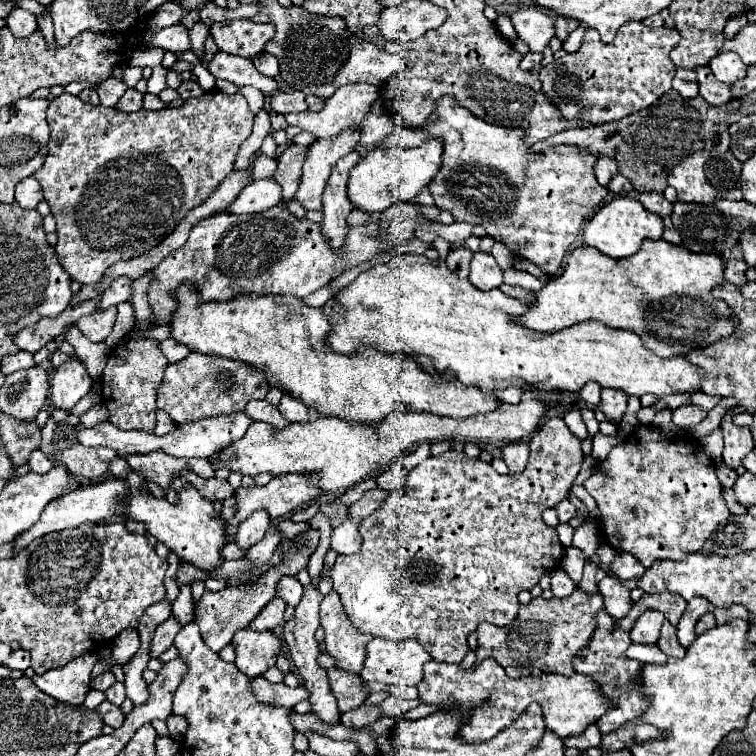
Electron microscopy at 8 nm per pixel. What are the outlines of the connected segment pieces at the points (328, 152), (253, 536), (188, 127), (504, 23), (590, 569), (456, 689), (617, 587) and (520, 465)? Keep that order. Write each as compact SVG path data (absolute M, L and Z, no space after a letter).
M353 126L351 130L343 130L343 134L337 134L335 138L319 138L315 140L309 150L307 158L303 162L303 176L299 182L299 190L295 194L295 200L305 210L319 210L323 208L321 194L325 190L327 178L331 176L333 164L349 154L361 138L361 126Z
M263 510L253 512L253 514L239 526L235 544L237 544L243 552L247 552L251 546L255 546L255 542L259 542L259 540L265 536L265 532L267 532L269 526L271 526L271 518L269 518L267 512L263 512Z
M211 90L201 98L189 98L185 100L185 106L181 108L163 108L159 112L149 112L149 110L139 110L139 112L121 112L115 108L105 108L105 106L91 106L87 102L83 102L79 96L71 96L67 92L63 92L59 98L55 98L49 104L47 110L47 122L51 126L51 140L49 140L49 154L47 160L43 164L41 170L35 172L35 178L41 182L43 186L43 194L45 200L51 206L51 214L57 220L57 236L59 242L55 246L57 256L61 266L65 268L65 272L71 276L71 280L77 280L79 284L97 284L101 280L101 276L105 274L105 270L119 262L119 260L129 260L135 256L145 254L147 250L155 248L163 238L167 238L175 226L185 218L185 214L199 206L201 202L205 202L217 188L219 182L223 182L223 178L227 178L227 174L233 170L233 162L237 158L237 150L243 144L243 140L247 140L247 136L251 134L251 126L253 126L253 114L247 108L247 100L241 94L223 94L219 90Z
M501 14L501 16L495 20L495 24L497 24L497 30L499 30L499 34L501 34L505 40L513 42L513 40L517 38L517 34L515 34L515 28L513 28L511 20L509 20L505 14Z
M587 560L585 562L585 570L583 570L583 578L581 578L581 582L579 582L579 588L583 588L585 592L595 592L597 590L597 582L595 582L595 574L597 574L597 566L593 566L593 562L591 560Z
M487 658L473 670L463 670L457 664L441 664L431 660L423 666L423 670L425 676L417 684L419 700L423 704L457 702L461 706L457 710L469 718L465 724L461 724L463 742L485 742L493 738L499 730L509 726L531 702L541 704L547 728L561 738L581 734L587 726L595 724L609 708L613 708L613 704L599 692L599 684L585 674L541 674L537 678L509 678L493 658Z
M605 576L599 582L599 592L605 600L605 610L613 618L623 618L631 610L631 592L613 576Z
M527 442L519 444L509 444L503 448L503 460L509 466L509 474L519 474L525 470L529 458L529 446Z

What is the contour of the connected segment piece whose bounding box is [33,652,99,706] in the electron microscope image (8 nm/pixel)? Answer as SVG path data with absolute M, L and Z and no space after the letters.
M97 652L95 654L83 654L69 662L63 668L49 670L41 676L33 676L33 682L39 690L45 694L51 694L55 700L71 704L71 706L81 706L85 700L85 694L89 692L89 682L91 682L91 670L97 664Z

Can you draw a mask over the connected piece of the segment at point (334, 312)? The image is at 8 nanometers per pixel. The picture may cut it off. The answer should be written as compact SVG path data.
M397 256L383 266L375 266L369 272L357 276L353 284L343 288L339 296L323 306L333 330L329 346L339 354L355 354L359 346L373 346L385 354L405 352L405 354L425 354L433 360L435 370L453 370L457 380L465 386L477 386L481 390L495 390L507 386L533 386L541 392L549 390L581 390L587 382L597 382L601 388L619 388L627 394L641 396L645 392L655 396L671 394L693 394L703 380L703 372L691 366L685 358L659 358L647 350L639 334L631 330L615 330L601 322L583 322L559 332L543 334L527 330L515 322L515 316L523 316L527 306L515 298L505 296L499 288L491 292L481 292L471 286L469 280L459 280L445 262L427 260L427 256Z

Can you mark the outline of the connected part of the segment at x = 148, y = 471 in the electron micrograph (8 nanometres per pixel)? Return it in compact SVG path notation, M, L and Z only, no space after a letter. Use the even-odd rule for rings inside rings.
M155 450L151 454L127 454L125 460L145 480L153 480L161 484L163 490L169 488L169 482L175 472L181 472L183 468L187 468L187 462L183 458L163 454L161 450Z

